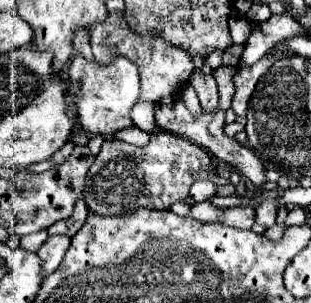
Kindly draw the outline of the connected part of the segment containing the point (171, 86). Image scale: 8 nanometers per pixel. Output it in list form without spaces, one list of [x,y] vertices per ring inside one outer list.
[[[106,17],[106,21],[92,25],[90,33],[92,33],[92,37],[90,37],[92,51],[94,51],[94,57],[98,57],[100,65],[108,63],[106,47],[114,45],[114,47],[118,47],[118,51],[124,57],[132,59],[140,67],[140,81],[142,81],[140,99],[160,101],[166,95],[172,95],[174,91],[184,87],[184,83],[188,81],[188,75],[194,67],[190,53],[186,49],[178,49],[178,45],[166,45],[166,41],[162,41],[162,37],[142,37],[140,33],[134,33],[124,17]]]

